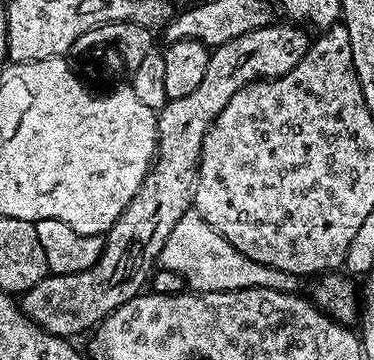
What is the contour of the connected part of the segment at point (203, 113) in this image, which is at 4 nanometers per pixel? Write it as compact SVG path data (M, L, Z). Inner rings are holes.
M269 24L254 32L234 36L234 40L215 47L210 53L210 64L206 64L206 73L203 74L202 81L198 83L198 88L194 88L194 92L190 92L190 96L185 98L169 98L168 103L158 111L156 115L156 156L151 171L142 180L142 188L138 188L134 200L126 204L122 216L118 216L118 220L114 220L114 224L108 230L104 238L104 251L98 258L98 264L94 264L86 272L77 274L49 273L47 278L38 280L34 288L24 291L18 305L31 322L38 324L46 332L57 334L59 338L71 339L72 334L80 334L83 330L88 332L99 326L106 315L114 313L119 306L135 298L149 285L157 269L162 246L169 239L170 232L178 224L178 220L181 220L183 214L193 209L200 171L202 140L214 124L218 114L222 112L222 108L230 104L230 98L234 96L234 92L246 88L248 83L286 76L286 72L290 72L290 68L294 68L308 50L310 38L307 38L296 27L299 25L276 25Z

